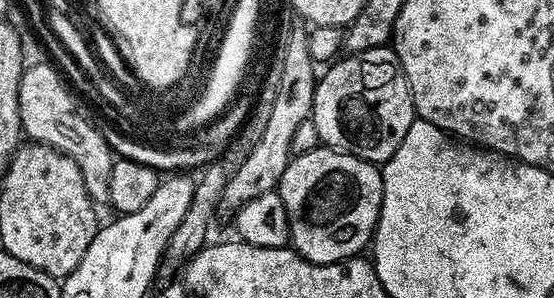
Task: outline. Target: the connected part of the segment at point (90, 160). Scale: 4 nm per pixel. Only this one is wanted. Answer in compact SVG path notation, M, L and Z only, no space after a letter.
M35 64L32 68L31 65L24 67L19 91L19 113L23 136L37 144L48 144L50 148L55 148L69 158L73 158L73 162L77 162L81 170L81 178L85 178L85 190L92 201L106 201L109 170L113 170L113 162L116 159L111 151L108 137L104 133L102 136L75 109L76 97L65 83L59 68L47 64Z

